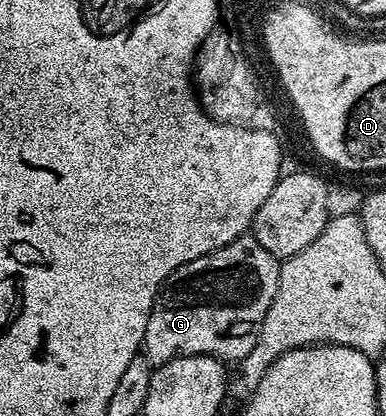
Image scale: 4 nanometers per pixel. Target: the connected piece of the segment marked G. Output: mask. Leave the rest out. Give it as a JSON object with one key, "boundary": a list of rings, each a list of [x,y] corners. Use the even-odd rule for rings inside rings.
{"boundary":[[[251,234],[242,235],[234,242],[222,246],[202,258],[194,258],[194,262],[186,262],[182,266],[178,266],[178,270],[174,270],[168,276],[166,283],[161,286],[160,293],[156,296],[154,306],[150,310],[150,318],[146,322],[146,334],[144,335],[142,352],[148,363],[153,366],[159,366],[170,362],[174,358],[182,358],[183,356],[218,356],[225,362],[231,362],[231,360],[233,360],[233,362],[239,362],[243,360],[246,354],[250,354],[250,350],[254,350],[254,342],[258,338],[260,327],[266,318],[266,310],[270,310],[270,302],[274,302],[274,294],[278,294],[280,266],[281,261],[277,259],[277,257],[271,256],[270,253],[256,241],[256,237]]]}

